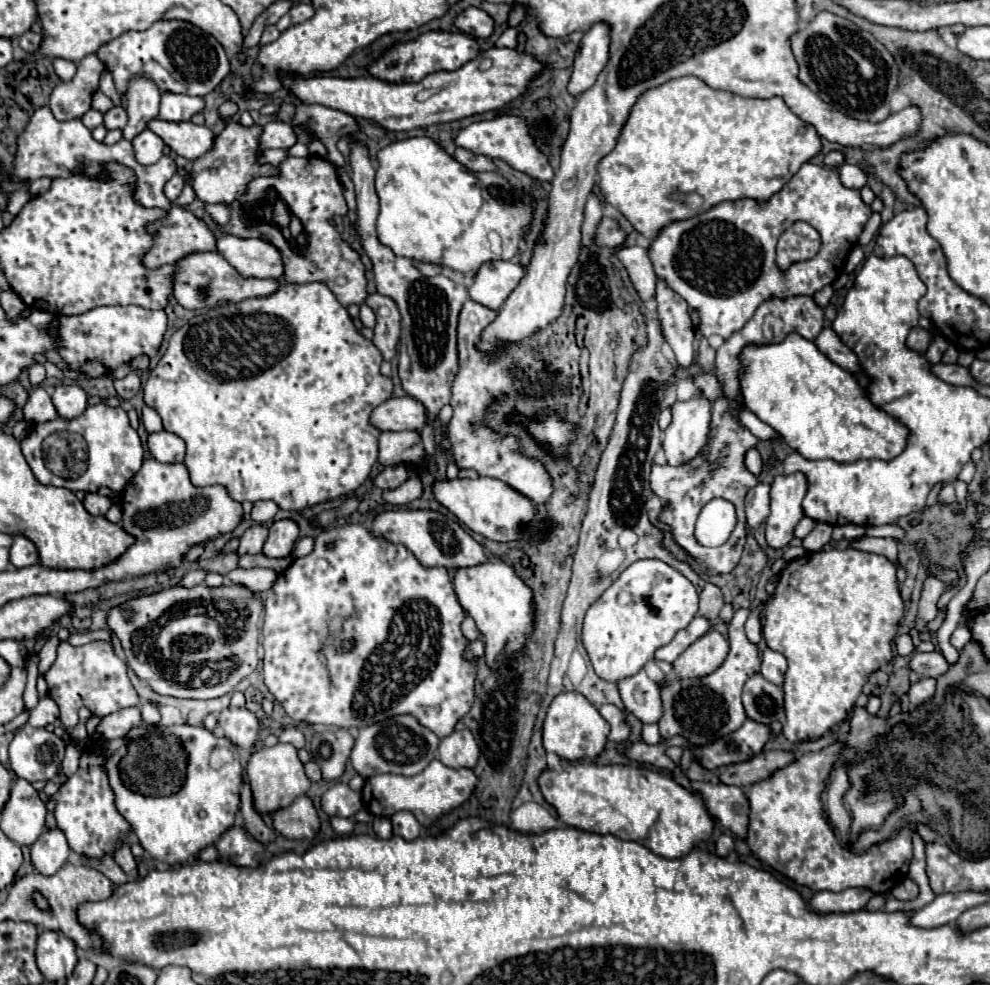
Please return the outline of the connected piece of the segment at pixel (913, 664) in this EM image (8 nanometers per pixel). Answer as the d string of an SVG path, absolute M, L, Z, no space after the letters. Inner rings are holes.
M932 651L932 653L914 653L912 661L910 661L910 669L916 671L920 677L940 677L948 671L948 663L944 659L944 655L940 651Z

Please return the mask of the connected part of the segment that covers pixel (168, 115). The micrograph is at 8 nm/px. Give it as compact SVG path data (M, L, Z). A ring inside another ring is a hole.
M162 93L160 103L160 119L162 121L190 121L196 113L204 111L202 97L190 95L176 95L176 93Z

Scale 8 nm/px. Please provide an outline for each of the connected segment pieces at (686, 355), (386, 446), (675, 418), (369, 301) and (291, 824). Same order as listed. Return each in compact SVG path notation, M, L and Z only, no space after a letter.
M658 279L656 289L658 317L662 321L662 333L670 347L674 349L676 361L682 367L688 367L694 357L694 327L688 315L688 305L682 297L678 297L672 289L666 287L662 279Z
M386 431L378 439L378 461L388 467L396 463L420 463L424 455L422 439L416 431Z
M700 393L672 405L672 423L664 431L662 449L670 465L694 459L708 441L710 401Z
M368 295L364 303L376 313L376 327L374 327L372 341L380 349L382 357L390 361L396 355L396 345L400 339L398 307L388 297L372 297L372 295Z
M298 797L290 807L272 813L274 829L278 829L286 839L314 839L320 831L318 813L310 797Z

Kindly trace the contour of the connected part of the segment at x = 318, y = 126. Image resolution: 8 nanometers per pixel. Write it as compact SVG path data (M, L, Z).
M298 105L292 125L300 125L300 123L308 123L310 129L318 135L318 139L326 145L330 163L338 167L346 167L346 161L336 149L336 143L342 137L348 137L360 129L360 125L352 115L322 105Z

